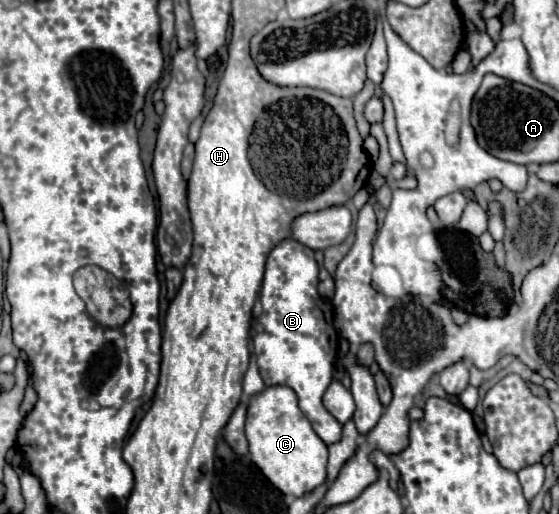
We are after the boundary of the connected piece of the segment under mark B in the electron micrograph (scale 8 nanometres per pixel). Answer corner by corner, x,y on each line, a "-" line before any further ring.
292,238
276,244
266,260
266,272
260,288
262,314
256,318
252,348
256,364
266,386
286,384
298,396
298,406
310,420
322,442
340,440
342,424
322,406
322,396
334,380
334,364
338,356
338,332
326,322
318,294
318,262
314,250

